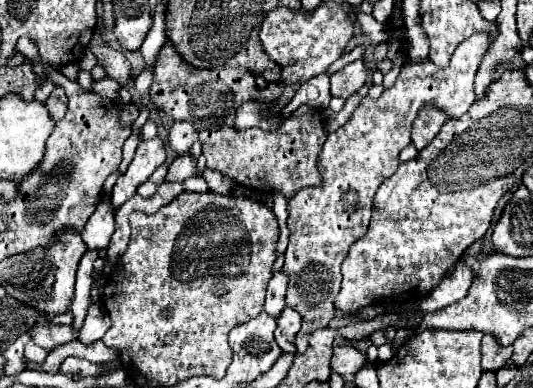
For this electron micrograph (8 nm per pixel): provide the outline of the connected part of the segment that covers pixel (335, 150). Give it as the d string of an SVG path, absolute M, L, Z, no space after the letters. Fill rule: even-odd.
M474 33L470 39L466 39L464 43L460 43L452 55L452 61L448 67L436 67L430 59L424 59L420 63L410 61L406 65L406 69L400 71L396 83L386 89L378 99L372 97L364 97L360 101L360 105L354 109L352 117L346 121L346 125L342 125L338 131L330 133L324 149L320 153L320 173L322 173L322 185L320 187L306 187L302 191L298 191L298 195L294 195L294 199L288 201L288 229L290 229L290 243L286 249L286 263L284 263L284 271L290 275L290 291L286 295L286 303L288 307L296 309L302 315L302 329L296 335L296 355L304 353L308 347L308 337L322 327L328 327L328 323L334 319L336 315L336 307L334 307L334 299L340 291L340 265L350 249L350 245L354 241L358 241L370 225L370 211L372 211L372 199L376 189L380 187L380 183L384 179L388 179L390 175L394 175L394 171L398 169L398 153L402 147L406 147L410 143L410 131L412 131L412 121L416 119L418 111L422 105L436 105L438 109L442 109L448 117L460 117L464 115L470 105L474 103L476 95L474 95L474 77L476 71L482 63L484 53L490 47L488 41L488 33Z

